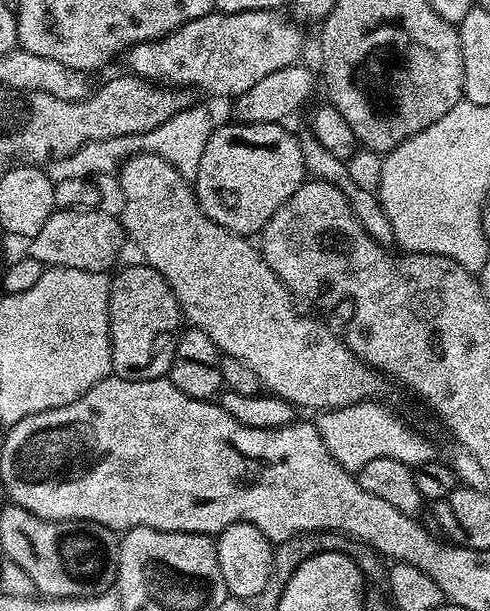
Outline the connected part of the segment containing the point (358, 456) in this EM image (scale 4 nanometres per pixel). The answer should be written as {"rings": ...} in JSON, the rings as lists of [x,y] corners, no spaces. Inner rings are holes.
{"rings":[[[364,400],[336,410],[319,412],[316,428],[327,451],[348,471],[357,472],[377,457],[391,457],[410,468],[439,458],[437,447],[424,435],[408,427],[396,414],[375,400]]]}

